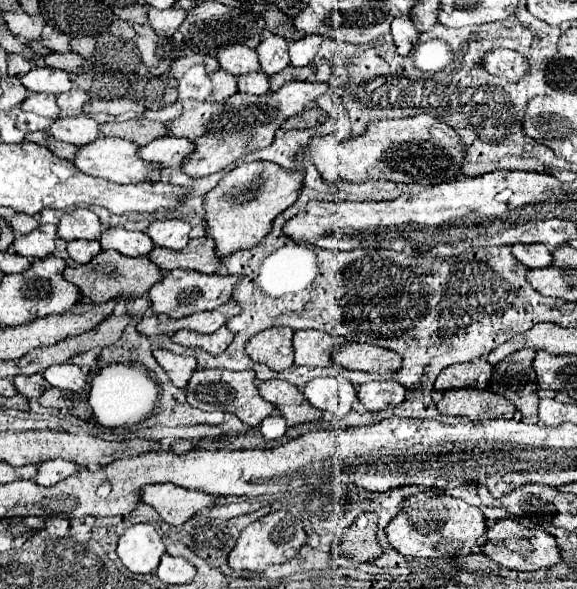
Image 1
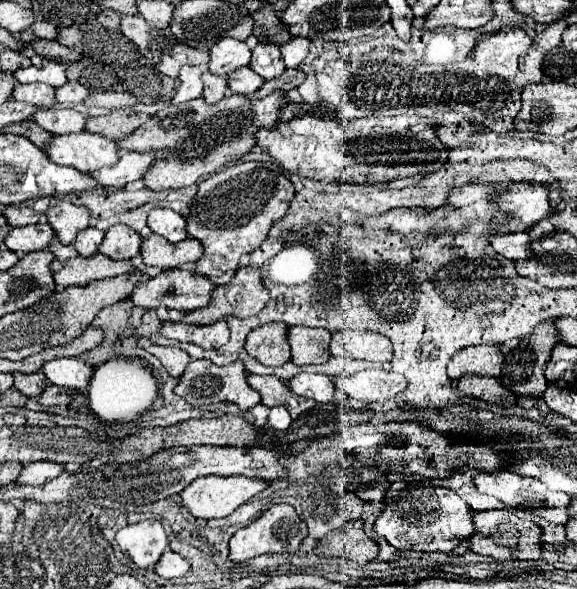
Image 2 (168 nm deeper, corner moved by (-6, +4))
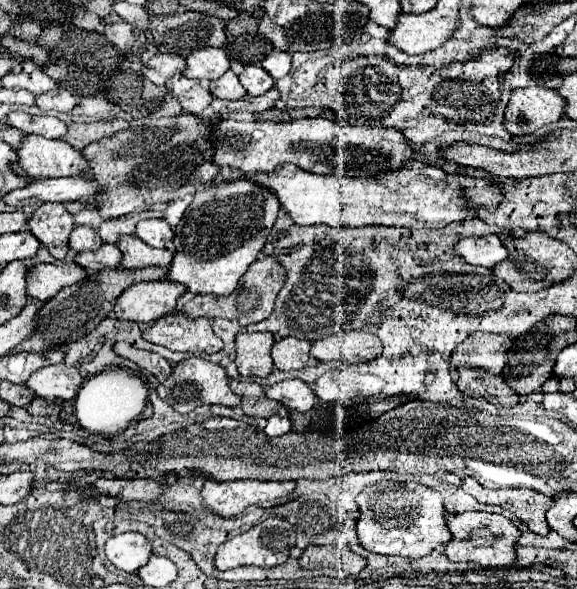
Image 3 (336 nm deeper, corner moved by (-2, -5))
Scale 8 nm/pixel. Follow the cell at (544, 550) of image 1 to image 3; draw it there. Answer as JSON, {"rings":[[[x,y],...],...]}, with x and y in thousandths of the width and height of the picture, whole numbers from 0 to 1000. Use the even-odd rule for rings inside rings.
{"rings":[[[801,869],[780,876],[773,893],[783,907],[783,917],[769,924],[769,944],[783,954],[825,954],[842,964],[867,964],[884,961],[894,947],[891,924],[901,910],[898,896],[870,873],[846,873],[846,869]]]}

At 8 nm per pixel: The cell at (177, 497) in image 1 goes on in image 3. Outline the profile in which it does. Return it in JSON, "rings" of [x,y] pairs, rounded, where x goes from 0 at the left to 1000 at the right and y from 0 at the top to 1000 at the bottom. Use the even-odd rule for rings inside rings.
{"rings":[[[357,815],[350,822],[350,846],[381,876],[412,876],[430,859],[454,856],[461,849],[499,842],[513,829],[513,818],[482,818],[482,815],[395,815],[374,818]]]}

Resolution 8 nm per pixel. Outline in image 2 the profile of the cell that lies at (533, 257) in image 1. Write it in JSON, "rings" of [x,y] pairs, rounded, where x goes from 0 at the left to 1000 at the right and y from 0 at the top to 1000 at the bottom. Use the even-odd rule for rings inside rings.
{"rings":[[[912,392],[880,396],[880,399],[853,399],[849,413],[860,423],[860,430],[870,430],[873,436],[880,436],[887,443],[925,436],[925,430],[922,430],[922,402]]]}

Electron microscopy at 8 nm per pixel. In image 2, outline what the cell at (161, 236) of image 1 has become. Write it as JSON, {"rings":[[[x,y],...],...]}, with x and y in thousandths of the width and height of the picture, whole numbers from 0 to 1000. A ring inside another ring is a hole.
{"rings":[[[263,355],[256,365],[256,385],[263,389],[263,396],[288,402],[295,413],[312,413],[326,406],[322,372],[298,355]]]}

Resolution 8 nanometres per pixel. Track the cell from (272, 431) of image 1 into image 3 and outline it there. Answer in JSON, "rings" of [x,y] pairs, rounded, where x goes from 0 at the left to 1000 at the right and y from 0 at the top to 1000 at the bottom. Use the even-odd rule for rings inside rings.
{"rings":[[[485,706],[464,710],[464,720],[461,720],[461,727],[458,727],[458,733],[461,733],[468,744],[475,744],[475,740],[492,740],[492,737],[499,737],[503,730],[506,730],[503,713],[499,713],[499,710],[485,710]]]}

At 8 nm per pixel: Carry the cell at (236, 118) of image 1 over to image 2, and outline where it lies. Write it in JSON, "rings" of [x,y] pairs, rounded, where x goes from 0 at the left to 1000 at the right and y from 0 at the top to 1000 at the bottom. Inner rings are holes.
{"rings":[[[475,154],[458,168],[433,168],[426,161],[399,161],[378,175],[360,175],[354,165],[291,178],[274,188],[263,202],[256,202],[229,233],[215,233],[205,239],[208,253],[222,256],[250,256],[270,253],[277,256],[277,273],[250,297],[253,317],[263,324],[281,321],[312,321],[333,311],[347,311],[350,304],[378,294],[385,284],[409,277],[444,246],[444,226],[461,216],[478,216],[485,185],[499,178],[499,158]]]}

